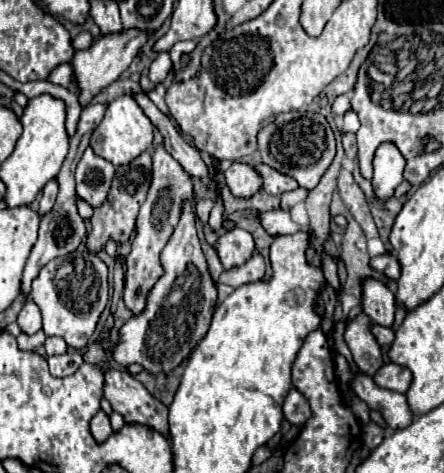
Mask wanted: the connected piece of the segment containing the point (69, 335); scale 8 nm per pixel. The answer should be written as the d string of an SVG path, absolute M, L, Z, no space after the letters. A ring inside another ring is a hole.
M72 253L68 257L56 257L42 267L38 279L32 283L32 301L40 307L44 319L44 333L48 337L62 337L68 347L80 351L88 345L98 319L108 303L108 267L96 253Z

